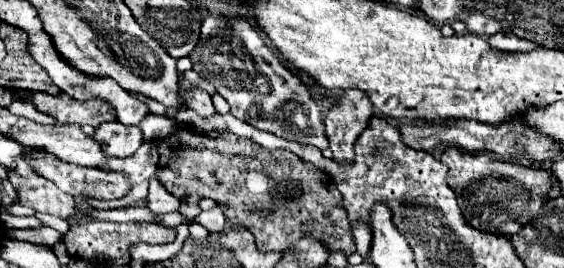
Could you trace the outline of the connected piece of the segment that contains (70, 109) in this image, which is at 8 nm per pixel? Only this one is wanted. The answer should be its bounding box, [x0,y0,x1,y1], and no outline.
[16,92,116,126]

